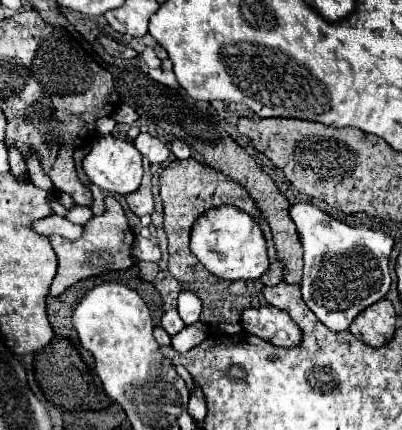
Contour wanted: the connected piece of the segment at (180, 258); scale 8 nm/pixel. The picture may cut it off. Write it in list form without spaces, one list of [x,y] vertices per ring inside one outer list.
[[[188,157],[184,161],[174,159],[162,169],[162,173],[160,173],[160,197],[164,203],[164,231],[168,235],[168,251],[170,251],[168,267],[170,267],[170,273],[180,281],[182,287],[188,287],[188,289],[196,291],[196,295],[200,295],[202,307],[204,307],[202,321],[206,325],[218,325],[222,321],[238,323],[240,313],[244,309],[248,309],[248,305],[250,305],[250,293],[248,293],[246,283],[244,281],[224,281],[224,279],[218,279],[216,275],[212,275],[208,269],[202,267],[202,263],[190,251],[188,241],[190,241],[192,223],[204,211],[208,211],[212,207],[234,205],[234,207],[246,211],[248,215],[260,219],[260,215],[256,213],[254,201],[248,197],[244,187],[240,187],[238,183],[228,179],[226,175],[214,171],[212,167],[196,161],[194,157]]]

